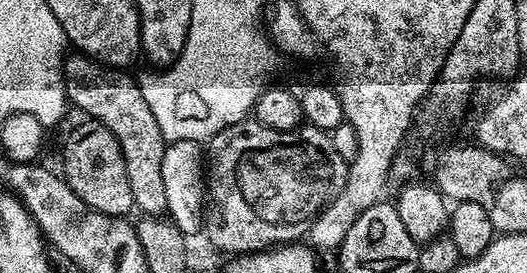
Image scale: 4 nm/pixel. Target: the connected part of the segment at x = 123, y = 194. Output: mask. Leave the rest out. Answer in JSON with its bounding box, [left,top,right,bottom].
[65,121,135,218]

